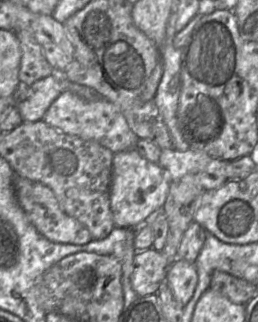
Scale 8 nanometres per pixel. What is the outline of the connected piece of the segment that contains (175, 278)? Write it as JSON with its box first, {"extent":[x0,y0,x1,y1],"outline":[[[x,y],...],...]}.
{"extent":[165,259,198,306],"outline":[[[176,259],[169,267],[165,284],[170,288],[174,299],[186,306],[194,294],[198,283],[198,273],[194,263]]]}

